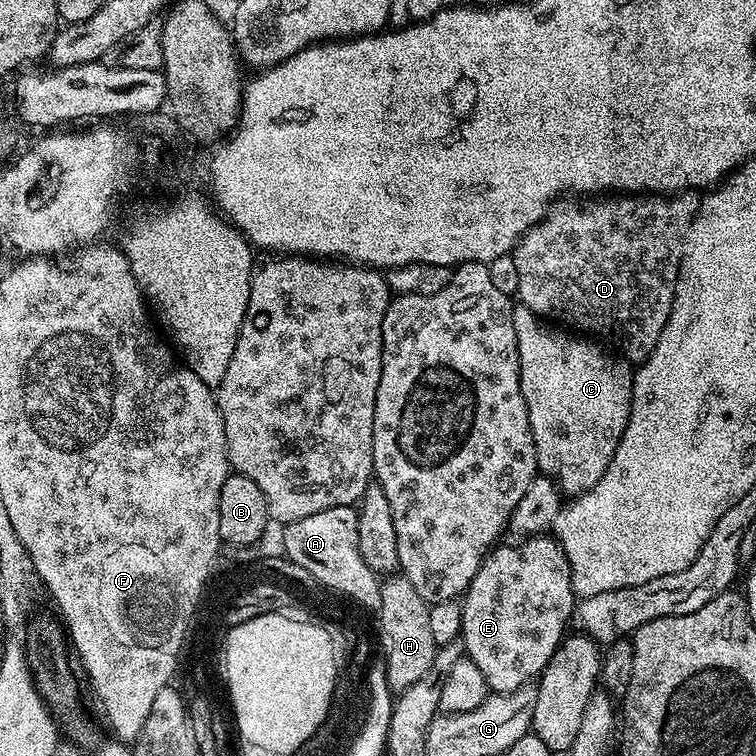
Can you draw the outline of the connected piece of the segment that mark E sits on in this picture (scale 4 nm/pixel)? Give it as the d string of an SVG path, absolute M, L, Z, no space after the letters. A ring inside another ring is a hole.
M541 534L512 543L516 544L501 543L489 551L462 597L464 613L460 634L464 650L467 659L472 660L478 670L482 670L482 678L486 678L493 693L513 692L539 677L564 639L564 627L568 620L570 624L573 619L578 603L576 591L572 588L572 567L559 540L551 535Z

